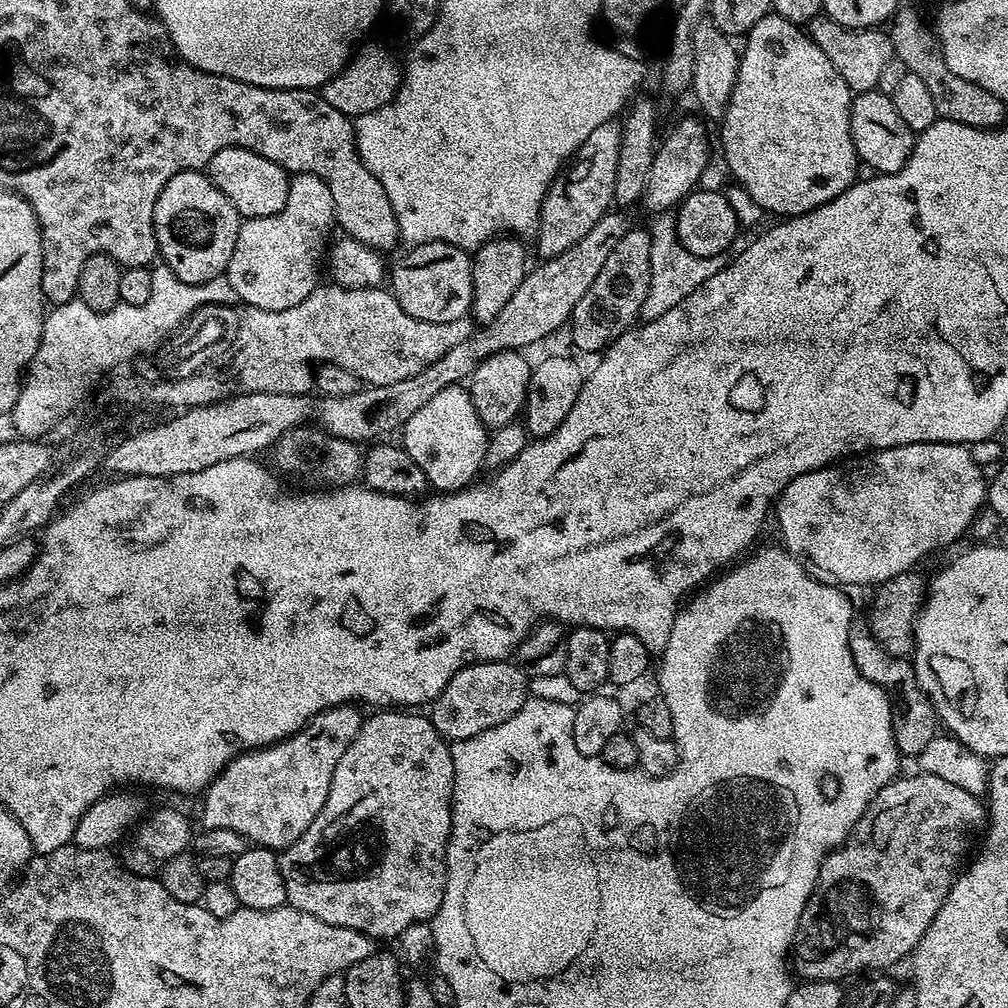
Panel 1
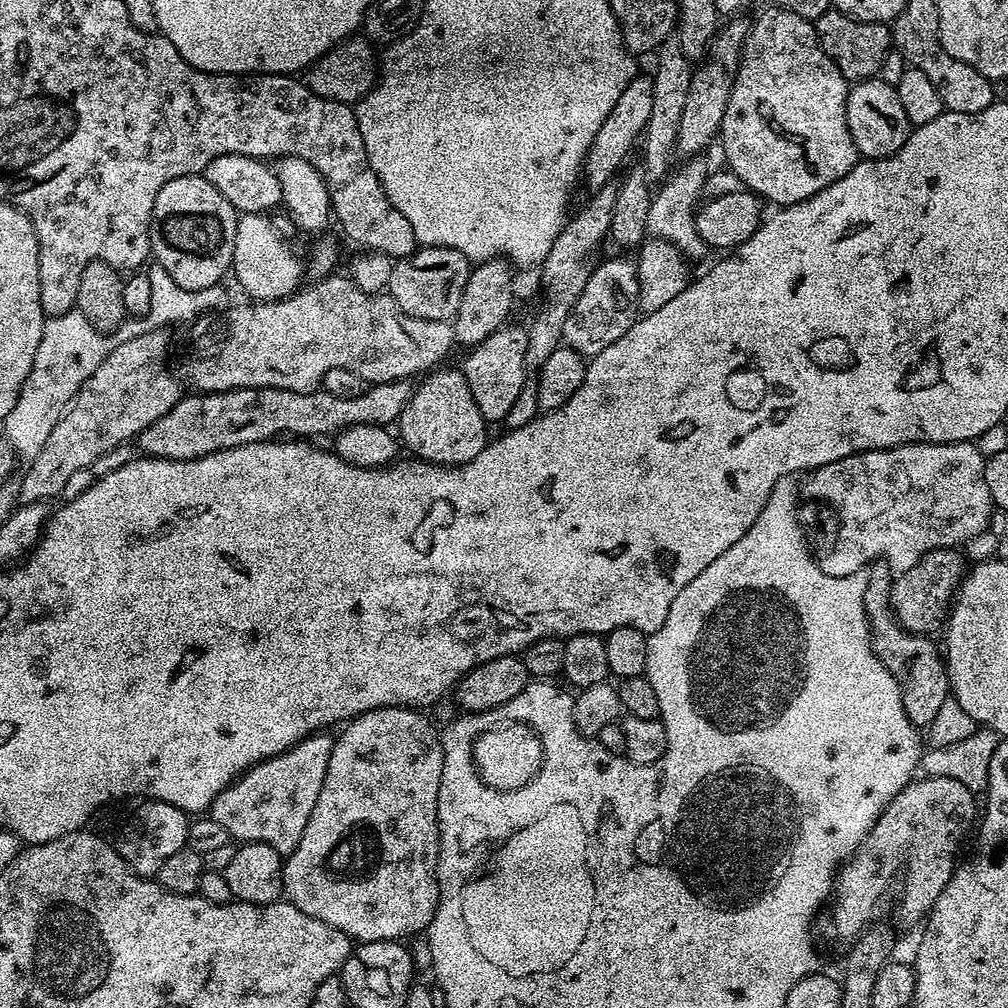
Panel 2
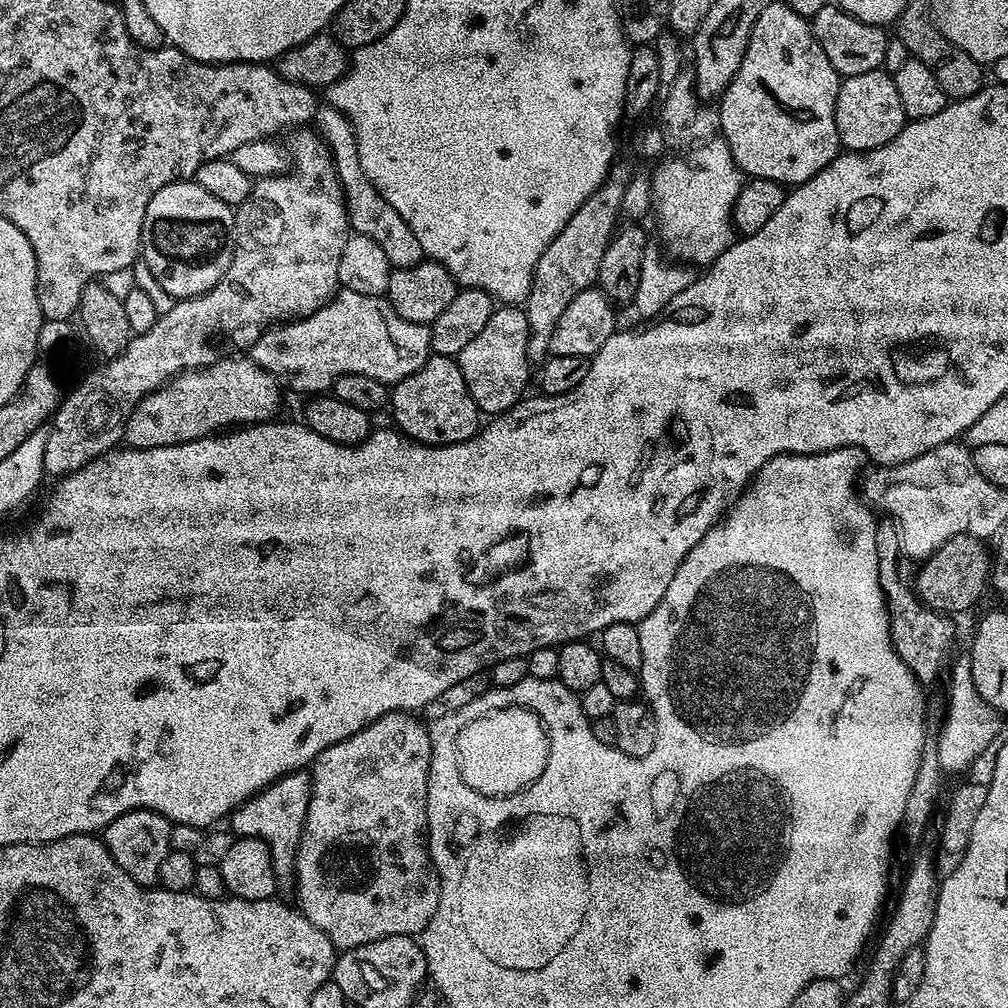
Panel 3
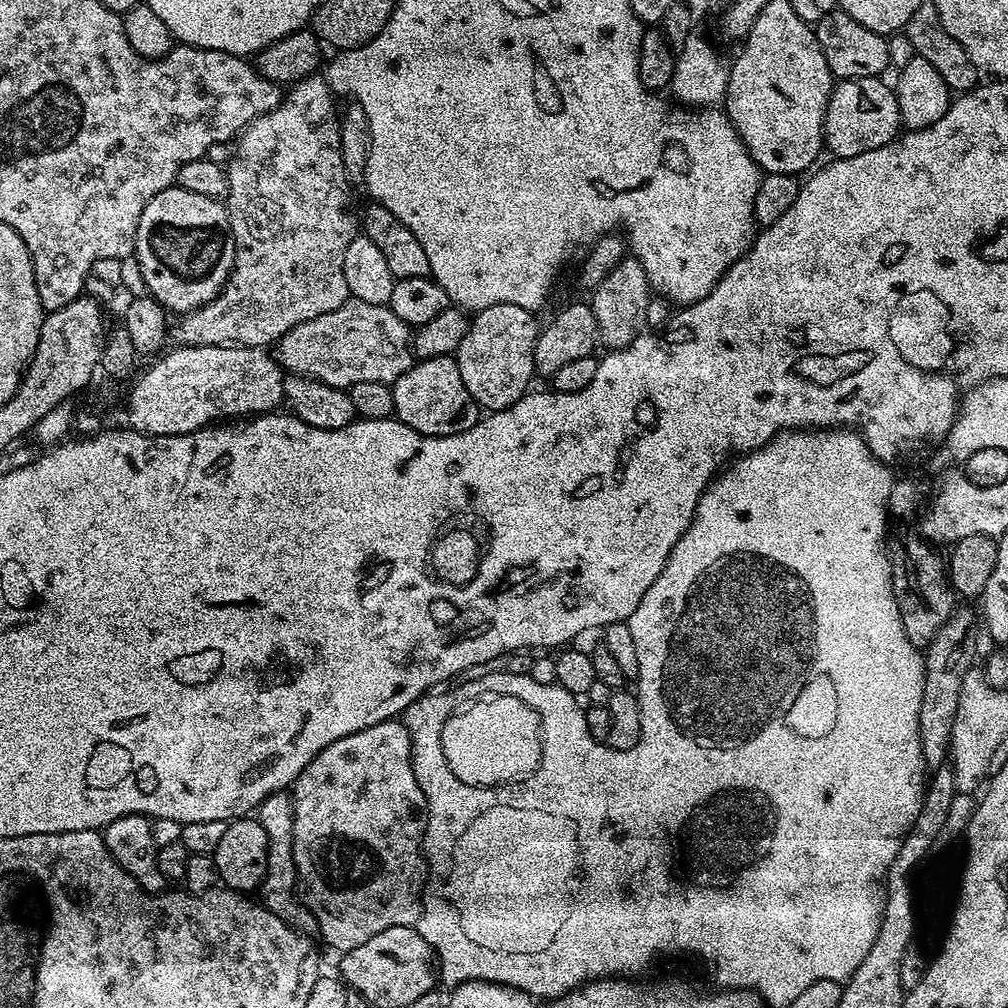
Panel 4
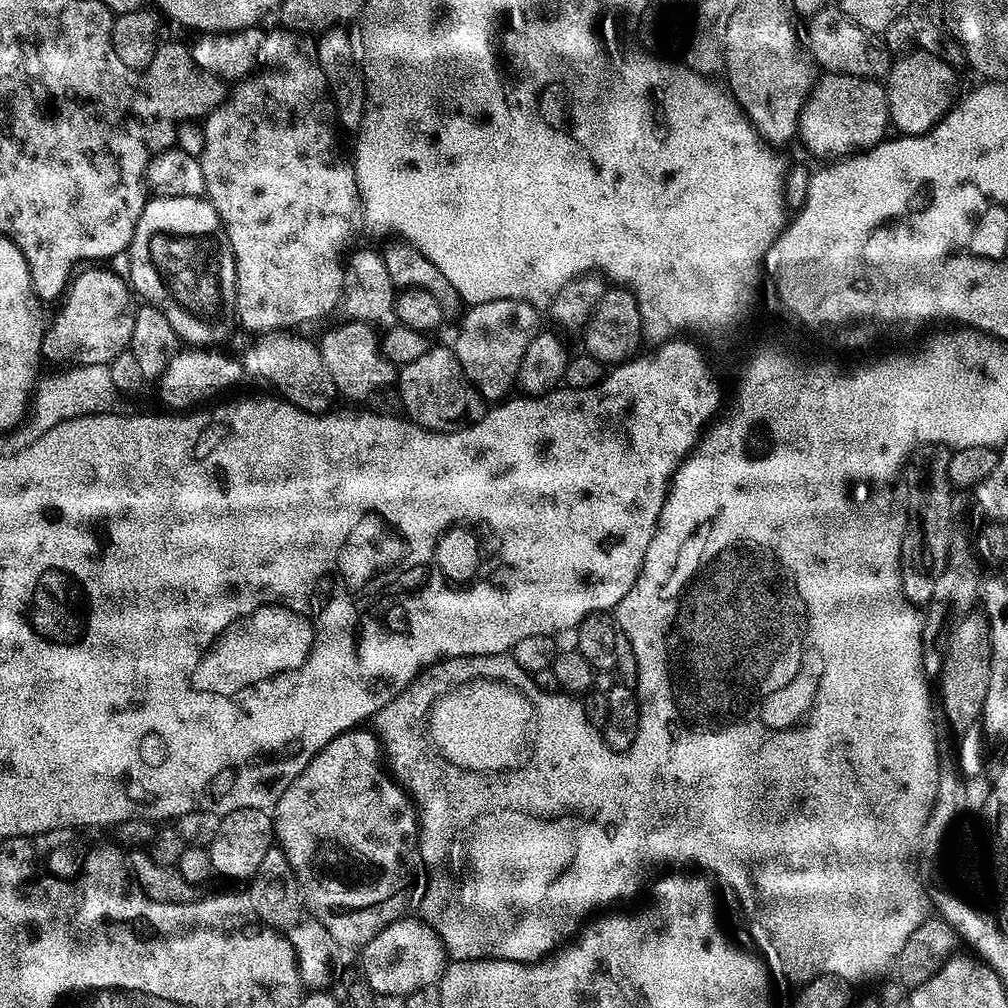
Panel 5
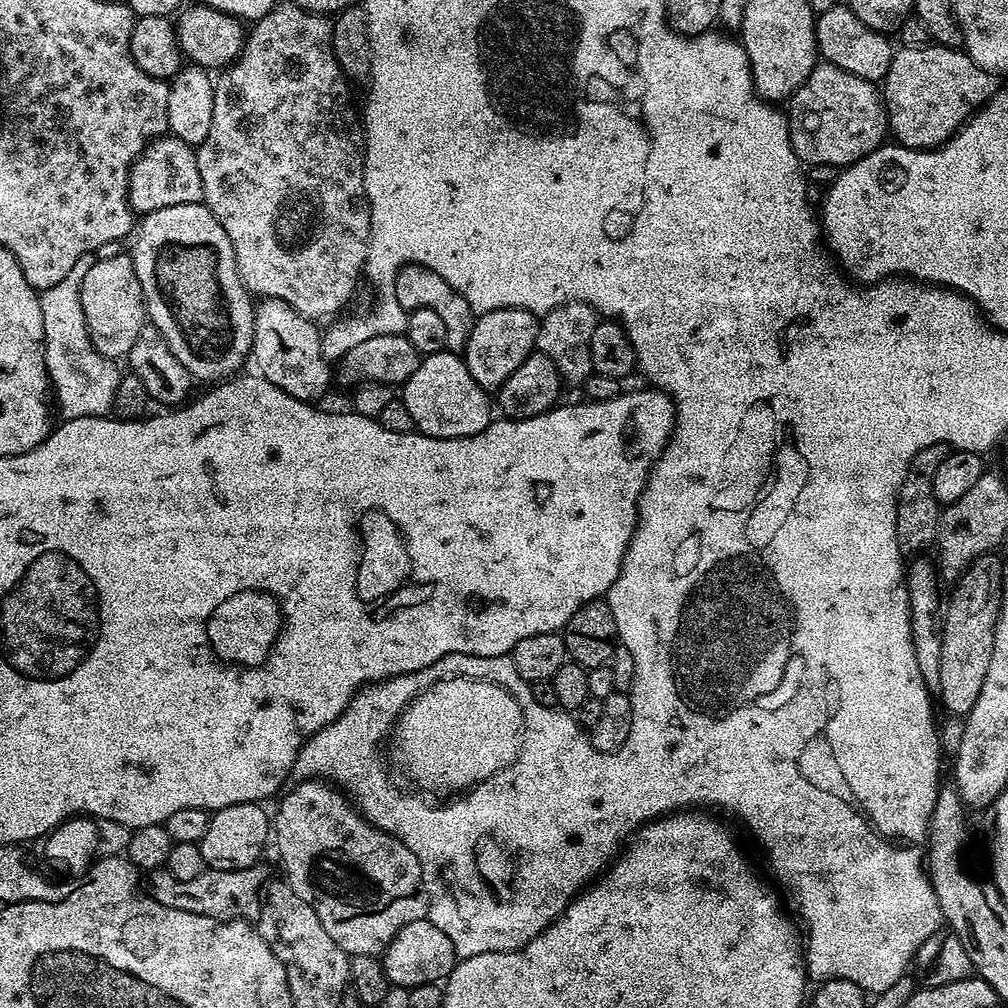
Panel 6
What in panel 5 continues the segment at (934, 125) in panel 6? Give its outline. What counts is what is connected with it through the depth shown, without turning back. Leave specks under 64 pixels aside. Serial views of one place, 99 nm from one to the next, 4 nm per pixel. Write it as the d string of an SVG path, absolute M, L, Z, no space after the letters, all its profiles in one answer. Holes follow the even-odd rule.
M913 50L907 56L899 57L886 77L891 127L906 136L921 136L932 131L957 103L956 72L953 65L929 52Z

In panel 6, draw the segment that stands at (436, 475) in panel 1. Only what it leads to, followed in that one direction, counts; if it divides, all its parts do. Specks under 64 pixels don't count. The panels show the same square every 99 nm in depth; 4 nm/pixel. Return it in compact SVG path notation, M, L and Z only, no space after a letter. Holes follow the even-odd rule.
M445 350L423 357L418 370L414 370L414 374L410 374L408 381L403 384L402 392L404 392L404 400L402 399L404 411L410 414L415 431L422 432L426 436L443 440L466 438L486 430L486 426L494 419L494 413L492 413L494 404L490 399L489 389L478 386L478 382L474 382L474 374L470 374L463 355L454 352Z

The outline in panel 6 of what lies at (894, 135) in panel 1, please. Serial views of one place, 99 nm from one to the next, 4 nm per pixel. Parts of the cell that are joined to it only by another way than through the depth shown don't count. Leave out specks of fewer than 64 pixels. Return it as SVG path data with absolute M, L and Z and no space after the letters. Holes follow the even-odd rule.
M827 62L817 63L806 82L802 82L802 86L798 86L798 90L787 101L786 119L792 149L801 165L825 164L828 168L836 168L835 170L843 169L862 157L869 156L875 148L885 143L890 132L888 110L884 107L881 89L873 81L858 78Z

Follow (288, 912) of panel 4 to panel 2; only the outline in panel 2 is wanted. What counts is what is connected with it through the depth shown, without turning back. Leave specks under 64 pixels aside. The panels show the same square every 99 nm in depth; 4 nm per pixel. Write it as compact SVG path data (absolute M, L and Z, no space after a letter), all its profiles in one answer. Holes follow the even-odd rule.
M313 734L282 754L249 768L218 794L210 809L211 819L217 820L233 841L265 844L281 858L287 858L298 842L302 842L306 822L310 822L310 814L314 814L326 768L330 766L333 743L333 737L328 734Z

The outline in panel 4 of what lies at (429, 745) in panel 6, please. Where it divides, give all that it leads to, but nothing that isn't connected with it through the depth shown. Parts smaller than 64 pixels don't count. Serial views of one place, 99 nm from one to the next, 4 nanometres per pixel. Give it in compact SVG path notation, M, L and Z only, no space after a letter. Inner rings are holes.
M517 696L477 699L445 719L442 754L454 778L463 784L495 788L519 782L540 765L540 716Z

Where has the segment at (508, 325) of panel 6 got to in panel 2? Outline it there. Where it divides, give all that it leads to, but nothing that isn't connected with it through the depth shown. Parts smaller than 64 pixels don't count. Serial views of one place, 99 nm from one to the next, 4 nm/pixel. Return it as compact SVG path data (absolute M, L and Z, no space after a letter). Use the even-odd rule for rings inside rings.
M505 326L498 329L490 338L475 345L472 352L464 360L462 371L470 386L470 394L474 394L474 402L478 402L478 410L482 410L484 419L489 422L503 421L510 413L522 391L523 380L527 377L525 353L527 334L523 327Z

